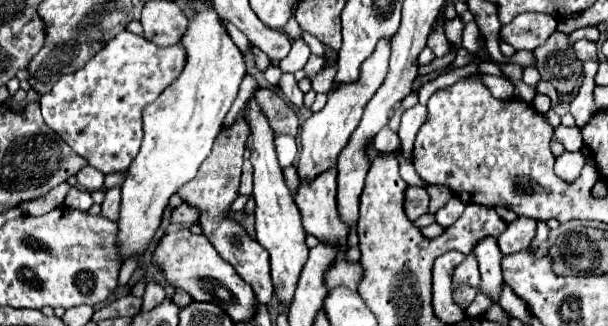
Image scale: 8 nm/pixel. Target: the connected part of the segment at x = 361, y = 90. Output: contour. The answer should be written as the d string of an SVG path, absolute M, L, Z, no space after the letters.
M382 38L376 46L376 50L372 52L372 56L368 60L364 60L364 64L360 66L360 76L356 82L352 84L340 84L336 88L332 88L328 92L328 102L320 112L314 112L304 124L302 124L302 132L300 132L300 142L302 142L302 156L298 162L298 176L300 180L304 178L314 178L320 172L328 170L330 166L336 164L338 154L342 152L344 144L348 142L350 134L356 130L364 106L368 104L368 100L376 94L376 90L382 86L384 76L388 72L388 60L390 60L390 42L386 38Z

